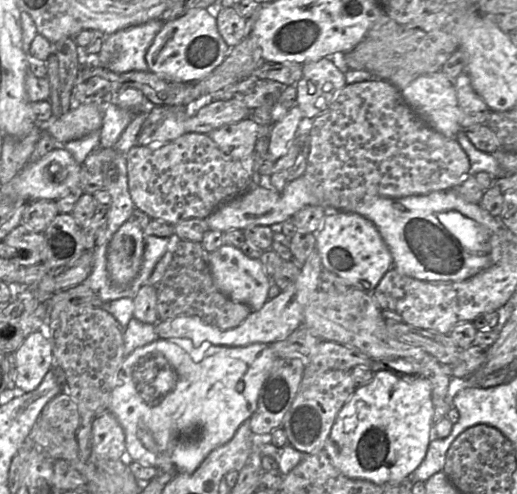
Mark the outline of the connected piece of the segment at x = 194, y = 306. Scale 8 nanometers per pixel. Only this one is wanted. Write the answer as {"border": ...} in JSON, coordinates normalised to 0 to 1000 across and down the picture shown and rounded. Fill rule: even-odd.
{"border":[[[337,474],[329,480],[321,510],[300,536],[286,565],[286,575],[296,579],[304,593],[306,648],[321,648],[350,638],[379,640],[402,658],[426,668],[441,668],[464,658],[487,632],[480,617],[449,609],[420,585],[404,545],[404,512],[391,500],[389,492],[346,484]]]}

